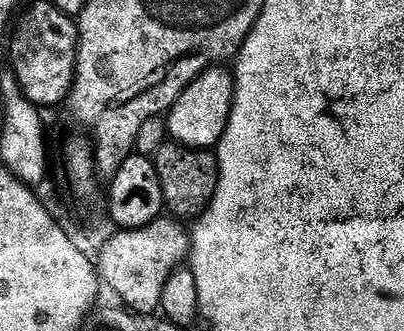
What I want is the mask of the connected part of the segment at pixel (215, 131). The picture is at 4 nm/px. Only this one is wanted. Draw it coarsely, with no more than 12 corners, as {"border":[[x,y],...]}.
{"border":[[210,67],[166,114],[170,140],[218,146],[235,79]]}

